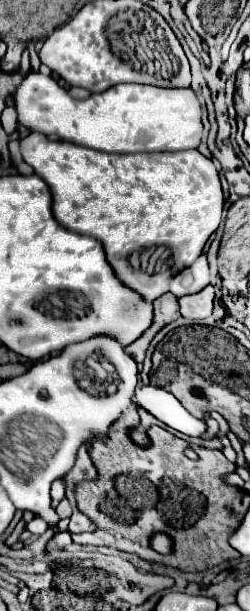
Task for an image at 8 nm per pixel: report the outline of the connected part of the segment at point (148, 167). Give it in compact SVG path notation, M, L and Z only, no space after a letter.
M31 132L29 136L25 136L21 142L21 156L23 160L35 170L37 176L41 176L47 186L51 188L51 194L53 194L53 216L57 218L57 222L61 226L65 226L67 230L71 232L79 232L79 234L87 234L87 236L93 236L97 238L103 248L105 248L105 254L107 254L107 260L109 264L113 264L113 270L115 274L119 276L121 282L125 282L129 288L137 290L145 300L155 300L159 298L161 294L169 292L169 282L167 282L167 276L163 278L163 274L147 274L147 272L137 272L135 268L129 268L129 256L137 250L137 248L149 248L149 246L167 246L171 248L173 252L173 260L175 260L175 266L173 266L173 272L171 276L175 276L177 272L185 270L187 266L191 266L201 254L203 254L203 248L209 240L209 236L219 228L221 220L223 220L223 192L221 192L221 184L219 184L219 172L215 168L215 164L205 158L199 150L183 150L183 152L153 152L153 154L107 154L107 152L101 152L101 150L91 150L87 146L77 146L73 142L55 142L55 140L49 140L45 134L39 134L39 132Z

